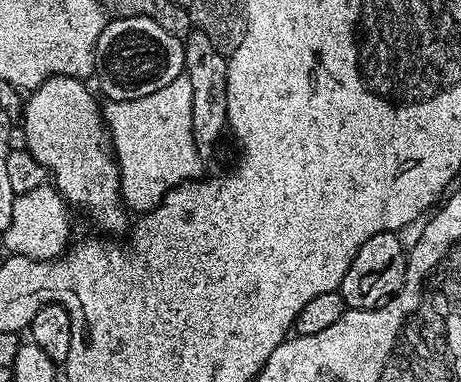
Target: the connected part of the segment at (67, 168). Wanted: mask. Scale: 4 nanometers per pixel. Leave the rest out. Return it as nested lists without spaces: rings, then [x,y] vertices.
[[[54,76],[45,81],[40,88],[34,89],[28,95],[31,96],[28,100],[26,97],[25,107],[21,112],[23,136],[27,139],[25,148],[42,168],[49,170],[54,188],[59,191],[68,205],[75,207],[76,204],[79,208],[99,212],[99,224],[107,231],[104,233],[115,234],[115,231],[123,224],[124,212],[119,191],[119,163],[115,160],[101,104],[95,101],[94,94],[83,84],[86,83],[77,76]]]

